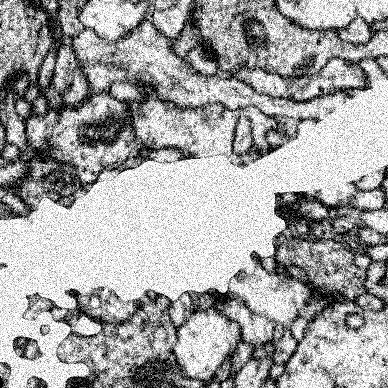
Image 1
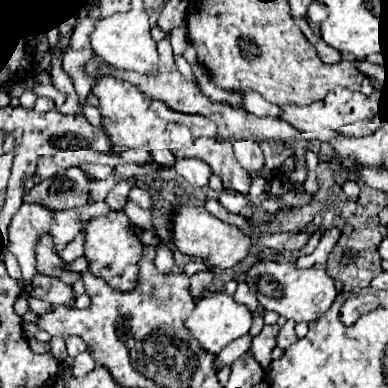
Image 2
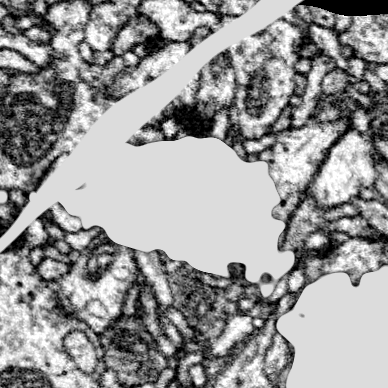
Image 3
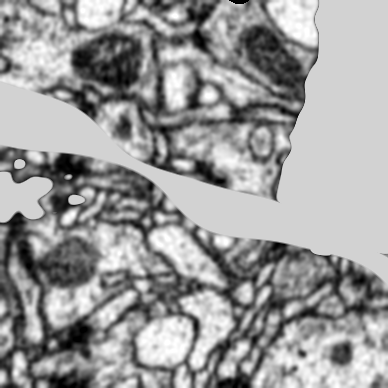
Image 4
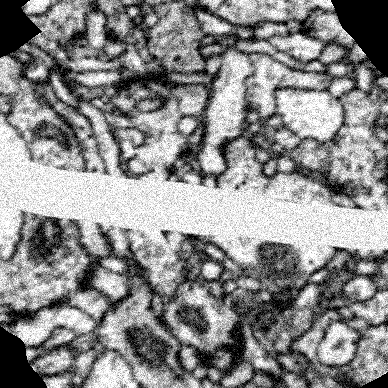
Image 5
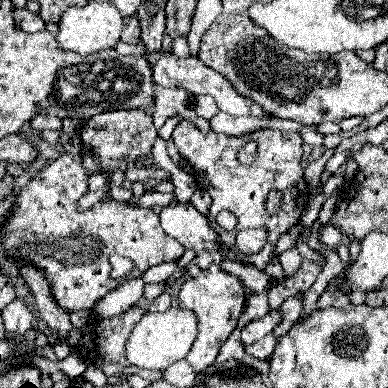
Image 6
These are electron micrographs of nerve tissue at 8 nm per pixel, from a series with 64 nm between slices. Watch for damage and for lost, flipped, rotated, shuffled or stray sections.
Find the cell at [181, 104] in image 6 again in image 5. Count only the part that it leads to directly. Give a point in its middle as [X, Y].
[115, 286]

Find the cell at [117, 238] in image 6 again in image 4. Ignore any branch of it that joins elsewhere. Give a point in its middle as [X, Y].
[71, 263]

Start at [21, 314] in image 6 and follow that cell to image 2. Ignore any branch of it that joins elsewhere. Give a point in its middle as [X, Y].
[47, 288]

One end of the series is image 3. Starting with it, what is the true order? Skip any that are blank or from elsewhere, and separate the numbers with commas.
3, 2, 1, 5, 4, 6

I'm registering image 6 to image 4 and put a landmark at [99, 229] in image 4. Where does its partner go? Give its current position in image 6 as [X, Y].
[114, 217]

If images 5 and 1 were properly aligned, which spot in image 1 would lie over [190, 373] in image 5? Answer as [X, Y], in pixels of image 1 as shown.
[56, 86]

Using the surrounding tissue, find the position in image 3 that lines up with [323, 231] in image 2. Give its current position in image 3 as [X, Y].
[168, 316]

